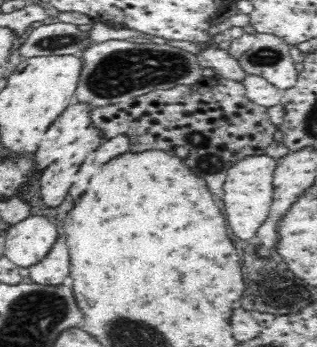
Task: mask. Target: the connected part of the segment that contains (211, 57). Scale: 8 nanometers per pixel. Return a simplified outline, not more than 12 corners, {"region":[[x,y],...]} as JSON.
{"region":[[218,44],[196,54],[204,70],[229,82],[243,82],[247,74],[238,59]]}

